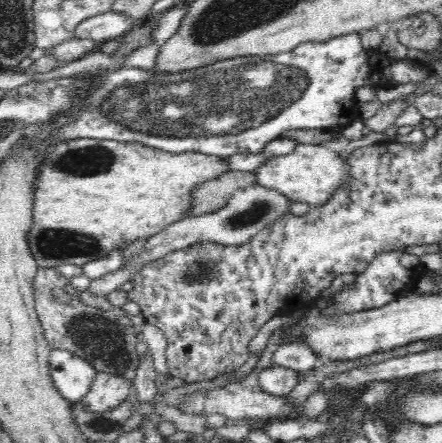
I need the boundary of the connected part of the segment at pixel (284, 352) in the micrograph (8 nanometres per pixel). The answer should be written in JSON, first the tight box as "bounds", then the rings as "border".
{"bounds":[269,338,320,372],"border":[[[292,338],[280,344],[273,353],[269,366],[284,366],[297,372],[305,372],[316,367],[320,361],[303,338]]]}

